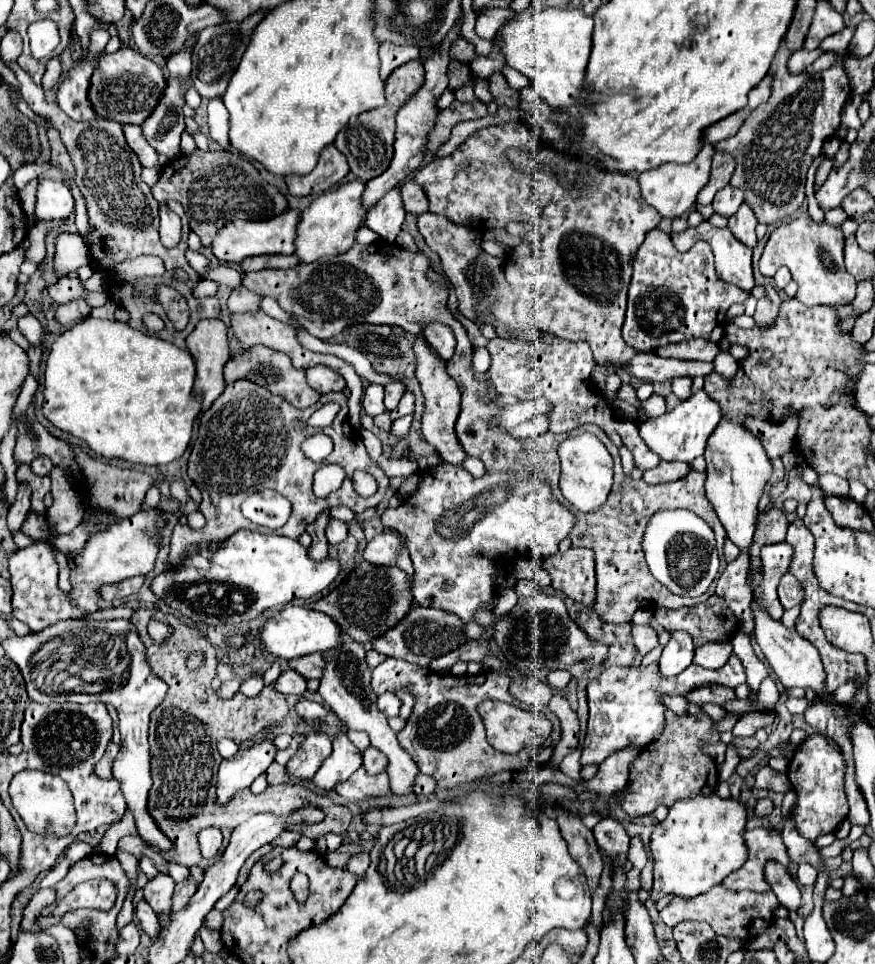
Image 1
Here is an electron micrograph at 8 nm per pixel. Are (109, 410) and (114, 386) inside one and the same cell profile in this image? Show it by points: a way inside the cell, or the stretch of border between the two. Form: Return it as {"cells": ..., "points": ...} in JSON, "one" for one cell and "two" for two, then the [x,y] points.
{"cells":"one","points":[[114,398]]}

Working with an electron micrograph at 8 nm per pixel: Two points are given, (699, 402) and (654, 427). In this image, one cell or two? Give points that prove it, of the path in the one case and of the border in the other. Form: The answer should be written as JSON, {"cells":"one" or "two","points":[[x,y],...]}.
{"cells":"one","points":[[687,421]]}

